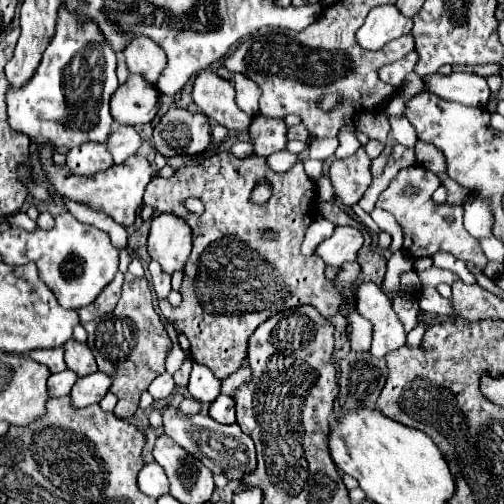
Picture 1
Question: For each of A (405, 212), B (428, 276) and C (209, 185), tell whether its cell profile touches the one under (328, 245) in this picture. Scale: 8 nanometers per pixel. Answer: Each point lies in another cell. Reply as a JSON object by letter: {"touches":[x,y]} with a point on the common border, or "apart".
{"A":"apart","B":"apart","C":{"touches":[321,259]}}

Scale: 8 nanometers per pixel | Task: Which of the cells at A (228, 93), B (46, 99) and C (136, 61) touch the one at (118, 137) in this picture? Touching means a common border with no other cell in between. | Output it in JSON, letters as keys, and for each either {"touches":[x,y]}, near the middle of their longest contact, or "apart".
{"A":"apart","B":{"touches":[110,133]},"C":"apart"}

